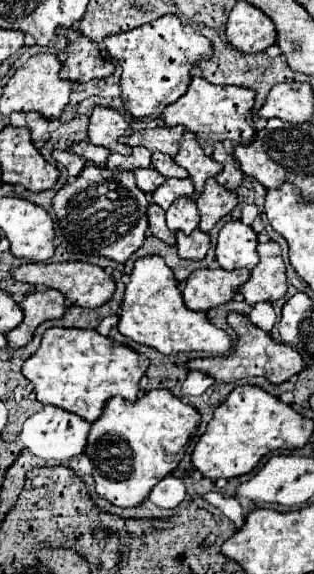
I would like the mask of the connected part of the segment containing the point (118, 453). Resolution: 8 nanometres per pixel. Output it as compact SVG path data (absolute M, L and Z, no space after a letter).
M150 390L138 402L112 398L106 404L102 416L92 424L88 446L86 446L86 456L96 466L92 476L96 482L98 496L112 502L114 506L128 506L128 508L140 506L148 498L154 484L158 484L158 480L162 480L164 476L172 474L178 468L180 460L186 454L184 446L190 440L192 432L196 430L198 422L200 422L200 414L196 412L196 408L192 408L190 404L184 404L170 390Z

